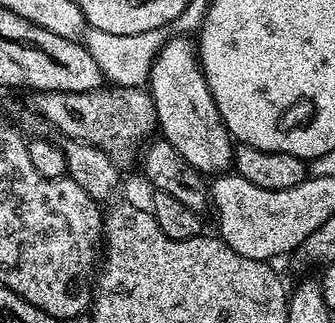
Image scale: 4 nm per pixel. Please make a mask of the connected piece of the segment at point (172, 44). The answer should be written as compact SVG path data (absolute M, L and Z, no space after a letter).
M169 36L148 71L147 88L154 99L156 124L162 137L201 175L219 175L233 168L234 138L210 95L194 45L184 37Z

